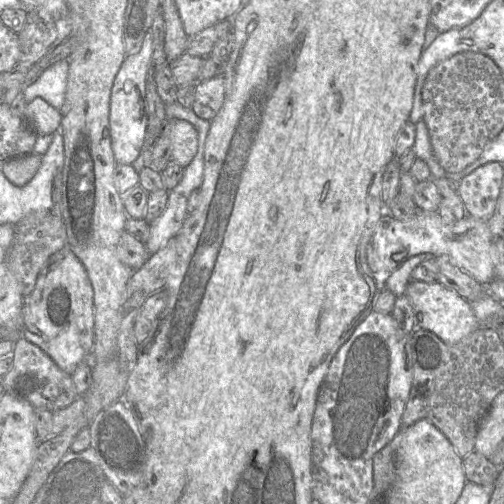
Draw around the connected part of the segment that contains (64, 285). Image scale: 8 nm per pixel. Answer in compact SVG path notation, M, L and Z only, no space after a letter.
M68 246L54 253L39 274L36 285L23 305L23 337L40 347L57 366L72 375L77 366L93 355L95 305L94 290L82 262Z

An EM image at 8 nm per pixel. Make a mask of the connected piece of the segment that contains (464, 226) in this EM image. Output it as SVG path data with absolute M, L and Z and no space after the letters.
M418 210L406 221L397 220L390 214L384 213L377 224L372 241L385 272L393 272L413 256L431 253L434 256L447 255L457 267L480 284L490 283L496 278L491 258L492 234L487 221L470 215L466 215L453 225L448 225L442 220L438 211Z

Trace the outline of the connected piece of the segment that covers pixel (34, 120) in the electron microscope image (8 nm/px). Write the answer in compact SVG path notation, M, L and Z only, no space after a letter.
M36 97L27 103L23 116L38 135L60 131L62 120L60 111L41 97Z

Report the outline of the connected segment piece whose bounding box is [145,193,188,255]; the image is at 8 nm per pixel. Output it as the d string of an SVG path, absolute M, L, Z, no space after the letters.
M168 195L165 211L155 220L150 222L149 238L145 242L150 255L168 245L180 231L188 214L188 201L185 208L183 197Z

